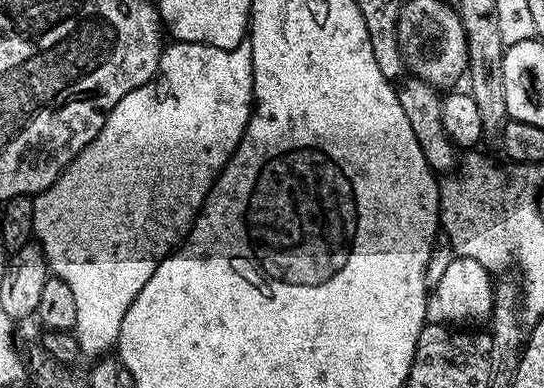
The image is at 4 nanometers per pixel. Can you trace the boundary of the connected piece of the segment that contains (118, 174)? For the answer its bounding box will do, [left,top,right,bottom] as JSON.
[33,41,255,356]

